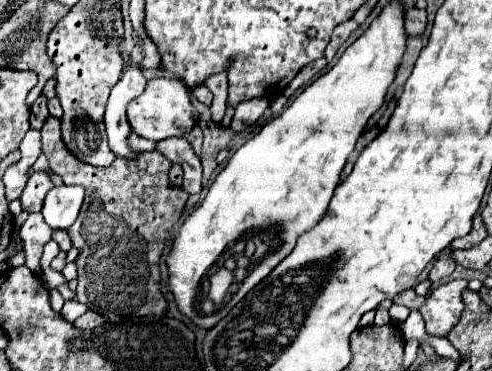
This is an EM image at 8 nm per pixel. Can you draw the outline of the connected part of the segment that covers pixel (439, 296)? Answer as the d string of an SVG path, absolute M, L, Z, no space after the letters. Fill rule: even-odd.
M452 280L446 284L440 284L432 290L432 294L426 298L424 306L420 308L422 318L426 320L428 334L434 336L446 336L456 320L460 320L462 314L462 290L468 286L466 280Z

